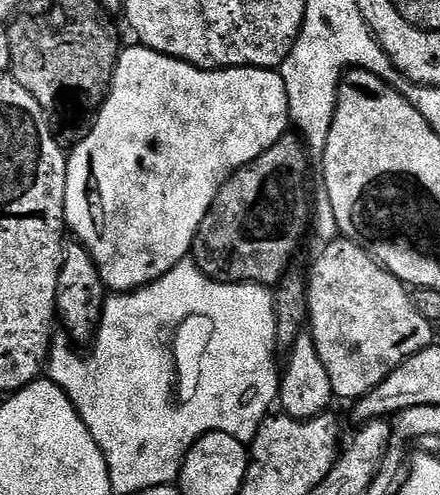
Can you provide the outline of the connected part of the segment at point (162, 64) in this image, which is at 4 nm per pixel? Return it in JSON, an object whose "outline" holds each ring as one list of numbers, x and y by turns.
{"outline":[[133,45,121,50,120,58,116,60,116,72,112,74,112,86,108,98,104,100,100,110,94,116,92,130,89,131,81,143,71,148,68,155,68,168,66,169,66,201,64,202,64,222,67,230,74,234,75,242,82,244,88,251,89,257,94,261,98,273,102,277,105,288,112,293,127,293,139,291,149,283,158,281,170,269,189,258,192,246,196,240,198,229,220,191,220,186,228,180,238,169,254,161,270,145,274,145,282,138,290,127,288,113,288,98,286,85,279,70,266,67,227,67,224,71,204,71,200,67,192,67,180,59,172,59,149,47]]}

